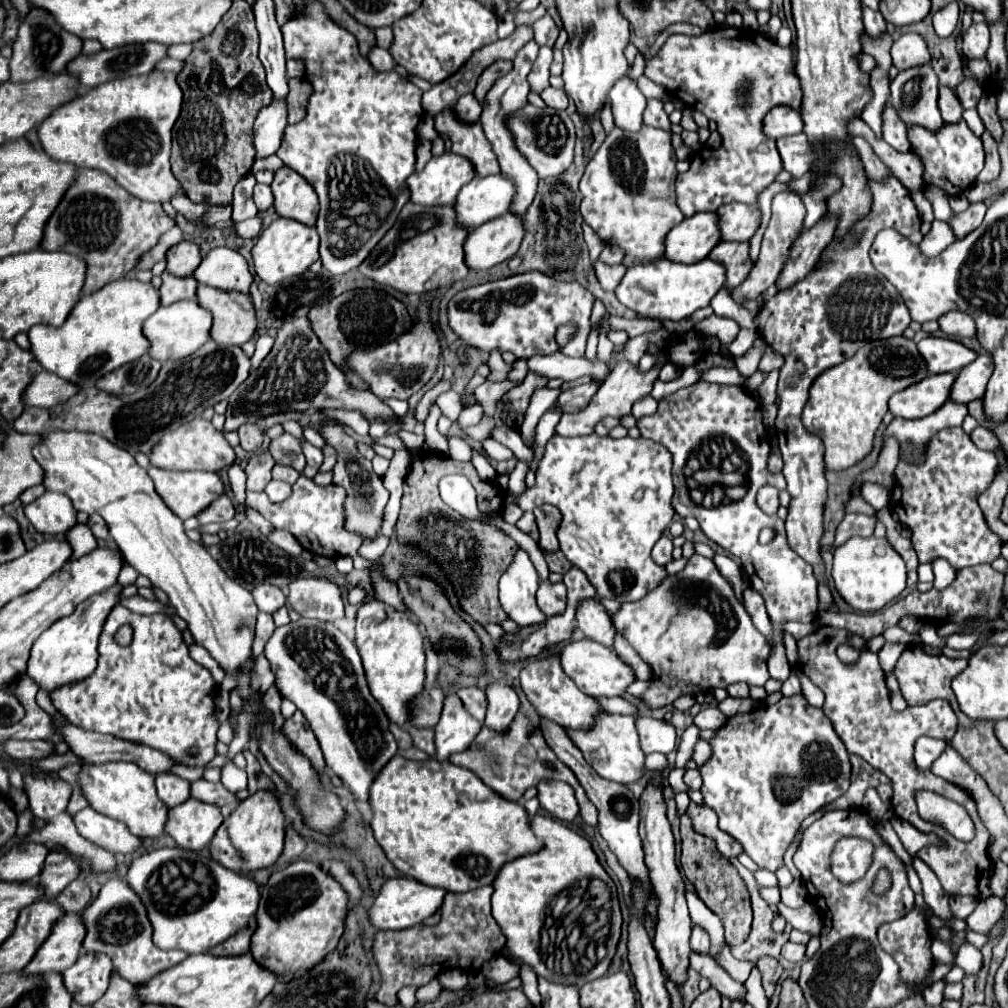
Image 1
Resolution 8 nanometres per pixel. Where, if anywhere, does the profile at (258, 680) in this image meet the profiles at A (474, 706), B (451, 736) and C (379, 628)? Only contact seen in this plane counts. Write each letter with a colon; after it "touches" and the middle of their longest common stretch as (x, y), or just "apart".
A: apart
B: apart
C: apart

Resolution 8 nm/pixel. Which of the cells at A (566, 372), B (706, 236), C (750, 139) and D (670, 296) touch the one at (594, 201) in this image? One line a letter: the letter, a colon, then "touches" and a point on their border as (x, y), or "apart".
A: apart
B: touches (666, 236)
C: touches (676, 197)
D: touches (645, 263)

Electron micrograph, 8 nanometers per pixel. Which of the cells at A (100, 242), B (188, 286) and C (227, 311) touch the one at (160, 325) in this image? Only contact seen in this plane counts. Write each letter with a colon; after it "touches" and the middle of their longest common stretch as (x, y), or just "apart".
A: apart
B: touches (177, 301)
C: touches (210, 313)

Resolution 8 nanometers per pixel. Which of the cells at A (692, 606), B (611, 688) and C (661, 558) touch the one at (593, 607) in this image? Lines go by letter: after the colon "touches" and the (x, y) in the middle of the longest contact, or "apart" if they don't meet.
A: touches (614, 624)
B: touches (597, 641)
C: apart

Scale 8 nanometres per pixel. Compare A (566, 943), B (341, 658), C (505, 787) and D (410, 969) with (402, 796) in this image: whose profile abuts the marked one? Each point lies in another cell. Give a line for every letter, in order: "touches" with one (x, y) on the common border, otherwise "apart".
A: touches (525, 853)
B: touches (377, 776)
C: touches (483, 782)
D: touches (469, 890)

